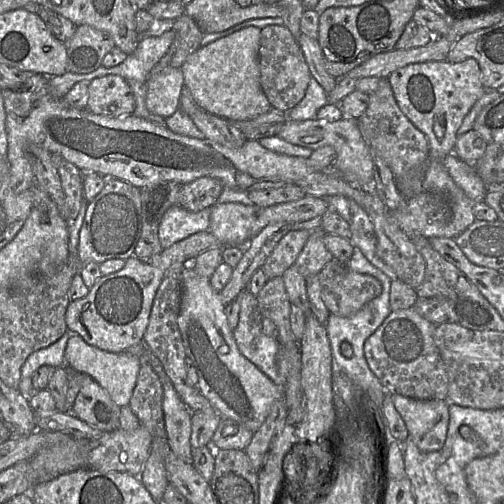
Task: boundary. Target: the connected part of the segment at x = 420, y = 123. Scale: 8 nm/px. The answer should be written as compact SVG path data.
M473 58L460 63L451 63L448 59L414 63L397 69L387 79L400 110L429 141L430 156L423 189L439 194L448 201L453 226L456 233L461 234L476 221L473 212L475 202L455 183L444 165L444 159L454 153L459 137L458 129L474 104L486 92L479 63Z

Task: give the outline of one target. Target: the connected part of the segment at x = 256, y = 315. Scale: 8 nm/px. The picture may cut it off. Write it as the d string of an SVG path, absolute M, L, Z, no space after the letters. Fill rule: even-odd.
M248 290L242 291L239 299L239 321L233 336L241 353L262 371L278 387L284 390L285 379L279 375L276 358L280 344L262 333L261 319L256 297Z

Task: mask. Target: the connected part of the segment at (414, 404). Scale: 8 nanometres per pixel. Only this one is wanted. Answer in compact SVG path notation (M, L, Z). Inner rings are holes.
M397 394L391 399L421 451L434 452L444 446L449 425L447 400L417 400Z

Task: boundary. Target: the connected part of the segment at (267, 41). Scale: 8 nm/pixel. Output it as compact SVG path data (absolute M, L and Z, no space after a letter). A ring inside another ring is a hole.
M268 25L261 29L259 71L261 88L270 104L283 112L304 98L312 76L300 45L285 25Z

